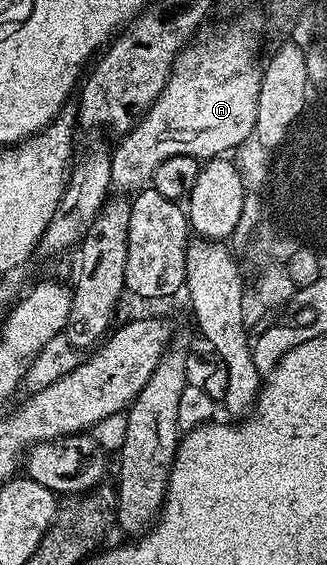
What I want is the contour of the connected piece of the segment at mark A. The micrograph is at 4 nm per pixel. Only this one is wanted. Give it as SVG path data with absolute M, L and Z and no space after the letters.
M234 21L222 37L197 41L178 50L164 91L160 91L152 107L119 140L122 142L113 146L110 189L115 194L134 195L147 188L153 182L156 167L164 159L176 155L213 159L229 154L238 144L254 136L256 103L262 82L260 61L254 58L257 31L246 21Z

